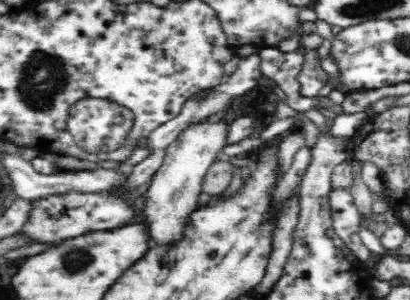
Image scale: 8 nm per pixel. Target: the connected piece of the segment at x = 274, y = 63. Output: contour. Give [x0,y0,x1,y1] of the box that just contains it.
[258,47,316,113]

